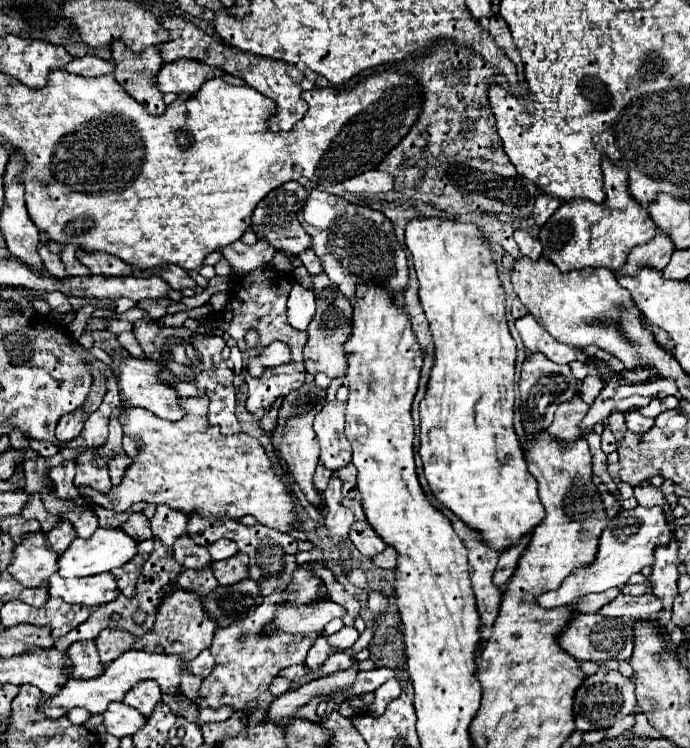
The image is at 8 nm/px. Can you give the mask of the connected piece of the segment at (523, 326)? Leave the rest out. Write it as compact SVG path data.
M526 315L526 317L518 319L516 329L518 329L528 353L542 353L554 363L572 363L576 359L576 349L570 345L562 345L554 337L550 337L550 333L546 333L534 321L534 317Z

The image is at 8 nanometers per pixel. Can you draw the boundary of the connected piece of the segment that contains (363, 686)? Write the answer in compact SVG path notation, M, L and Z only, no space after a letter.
M380 667L380 669L372 669L372 671L360 671L354 687L350 689L350 695L360 695L360 693L374 691L388 679L400 679L400 675L402 675L400 667L392 667L392 669L390 667Z

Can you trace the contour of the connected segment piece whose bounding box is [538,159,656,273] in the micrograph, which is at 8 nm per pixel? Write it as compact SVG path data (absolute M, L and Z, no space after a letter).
M604 159L602 165L606 201L592 203L576 199L564 203L540 229L538 237L544 247L544 257L552 261L562 273L584 267L606 267L610 271L618 271L626 265L626 257L632 247L644 245L656 235L656 225L650 221L646 207L634 203L634 199L628 193L626 171L618 169L616 165L610 165L608 159Z

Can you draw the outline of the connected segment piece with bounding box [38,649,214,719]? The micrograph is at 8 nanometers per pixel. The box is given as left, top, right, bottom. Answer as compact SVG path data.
M130 649L130 651L122 653L118 659L114 659L112 663L108 663L100 677L94 677L94 679L68 679L66 685L62 685L56 695L52 695L52 697L44 695L40 705L38 705L38 709L50 719L58 719L58 717L62 717L66 711L74 709L74 707L84 707L90 713L102 713L102 709L106 709L106 705L110 701L122 701L126 689L132 689L134 683L138 683L142 679L158 681L158 685L162 687L164 693L178 693L180 671L182 669L190 669L198 677L208 677L212 667L214 667L214 657L210 655L208 649L202 651L188 665L182 665L180 657L176 657L176 655L160 655L160 653L148 653L148 651Z

